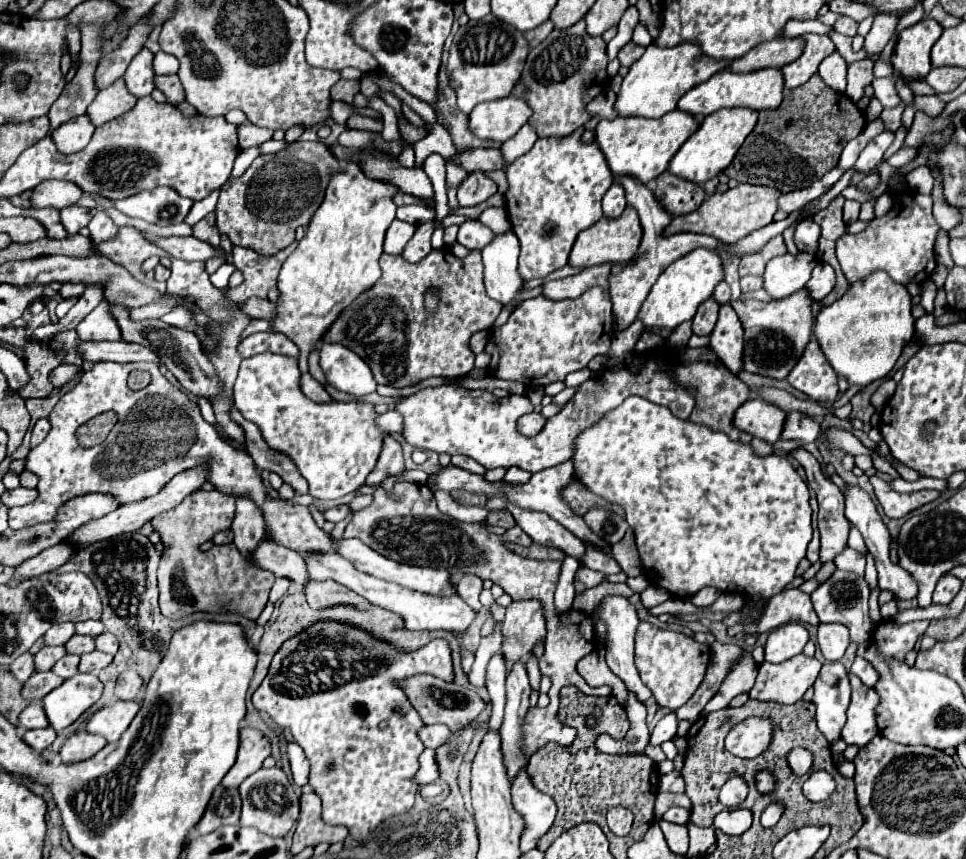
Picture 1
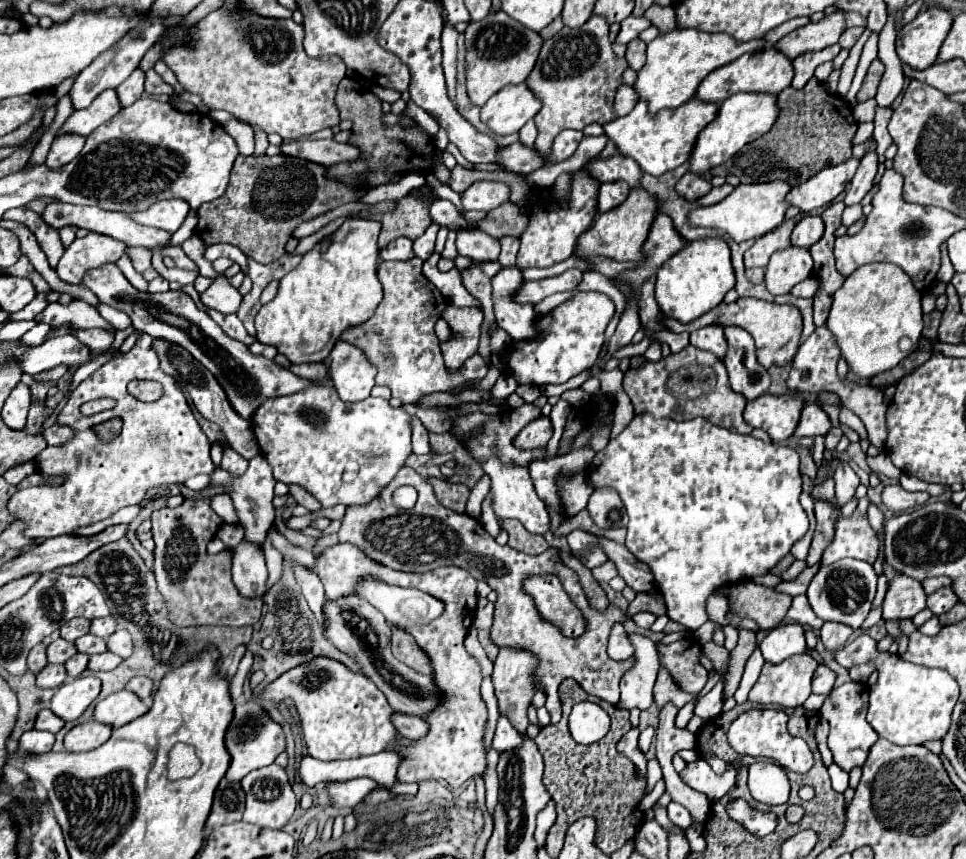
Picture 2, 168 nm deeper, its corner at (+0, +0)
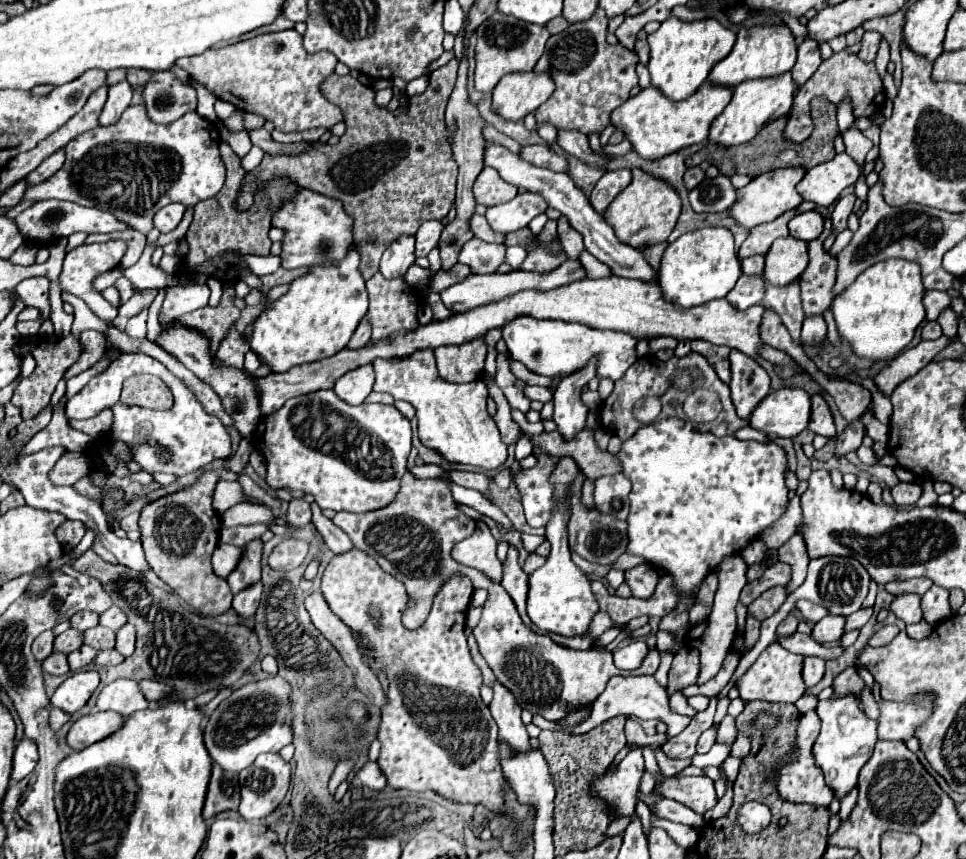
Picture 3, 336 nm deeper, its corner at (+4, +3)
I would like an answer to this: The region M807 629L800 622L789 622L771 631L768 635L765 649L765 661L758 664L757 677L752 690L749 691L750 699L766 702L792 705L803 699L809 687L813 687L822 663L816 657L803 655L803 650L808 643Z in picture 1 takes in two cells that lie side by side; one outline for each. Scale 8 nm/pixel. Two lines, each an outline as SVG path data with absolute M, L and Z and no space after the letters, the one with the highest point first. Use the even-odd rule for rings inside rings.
M789 622L772 630L763 647L765 661L778 664L800 655L808 643L808 633L800 622Z
M803 653L778 664L764 661L758 664L750 699L792 705L813 687L822 665L816 657Z

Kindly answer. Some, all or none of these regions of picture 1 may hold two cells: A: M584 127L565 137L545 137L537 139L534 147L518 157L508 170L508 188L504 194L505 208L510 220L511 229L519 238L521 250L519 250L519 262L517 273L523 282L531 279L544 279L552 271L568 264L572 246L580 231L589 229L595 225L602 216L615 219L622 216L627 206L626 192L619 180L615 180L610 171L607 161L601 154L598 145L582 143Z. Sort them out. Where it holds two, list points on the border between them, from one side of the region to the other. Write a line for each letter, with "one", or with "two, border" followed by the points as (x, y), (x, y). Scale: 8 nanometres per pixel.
A: two, border (615, 180), (605, 191), (601, 199), (600, 206), (603, 215)

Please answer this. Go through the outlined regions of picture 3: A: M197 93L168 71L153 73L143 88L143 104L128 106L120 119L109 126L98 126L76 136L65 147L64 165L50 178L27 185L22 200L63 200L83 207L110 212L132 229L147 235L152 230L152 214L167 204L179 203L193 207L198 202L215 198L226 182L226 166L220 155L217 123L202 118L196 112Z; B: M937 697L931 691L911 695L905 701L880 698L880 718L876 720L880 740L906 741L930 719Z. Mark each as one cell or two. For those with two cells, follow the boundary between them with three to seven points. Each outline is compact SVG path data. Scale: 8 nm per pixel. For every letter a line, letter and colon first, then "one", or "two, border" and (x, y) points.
A: two, border (143, 104), (147, 115), (158, 123), (168, 123), (174, 121), (187, 111), (195, 111)
B: one

